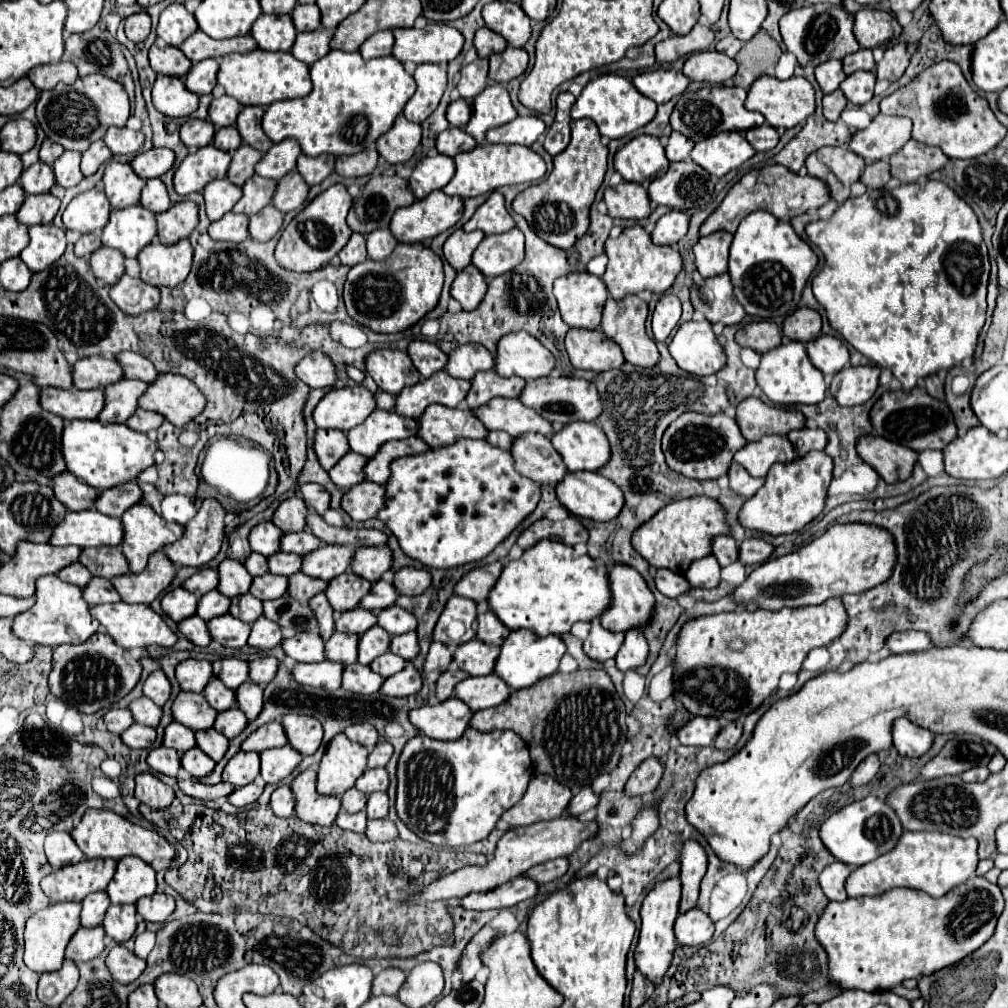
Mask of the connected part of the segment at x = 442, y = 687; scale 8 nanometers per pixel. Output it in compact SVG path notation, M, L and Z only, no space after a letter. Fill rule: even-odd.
M446 671L444 675L440 675L440 679L436 683L436 697L438 697L438 701L450 699L454 695L456 683L460 683L466 677L468 677L466 671Z

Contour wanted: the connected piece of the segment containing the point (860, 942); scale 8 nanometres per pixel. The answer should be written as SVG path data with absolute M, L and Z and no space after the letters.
M970 877L940 899L928 897L916 889L890 889L876 897L846 899L844 903L830 901L816 923L816 941L828 953L828 977L832 985L840 989L860 991L888 991L906 979L920 979L932 975L944 967L962 961L984 945L996 927L996 919L1004 909L1004 897L998 885L984 877Z

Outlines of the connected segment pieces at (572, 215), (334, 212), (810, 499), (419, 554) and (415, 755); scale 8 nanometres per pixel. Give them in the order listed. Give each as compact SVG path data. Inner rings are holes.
M578 119L578 121L574 121L572 123L572 141L570 141L570 145L566 147L564 153L554 157L552 173L544 181L524 189L514 199L512 209L518 215L522 215L528 221L528 225L536 231L536 235L542 237L546 243L550 243L550 245L554 245L558 249L570 249L588 231L588 225L590 225L588 223L588 211L590 211L590 205L592 205L592 201L596 197L596 191L600 189L600 185L604 181L606 157L608 157L608 149L600 143L600 133L598 133L596 123L592 123L592 119Z
M342 183L332 185L330 189L322 191L308 207L304 207L292 223L284 229L278 245L276 245L276 261L296 273L310 273L328 265L338 251L348 243L352 231L346 225L346 215L352 207L352 197Z
M824 451L806 453L804 457L794 459L792 463L774 463L760 491L744 503L740 511L740 523L748 529L762 531L768 535L786 535L800 531L824 509L830 481L832 459L828 459Z
M460 439L452 447L438 447L424 455L410 455L392 463L392 479L386 485L388 507L378 515L398 537L404 553L430 569L450 569L488 557L538 505L540 485L514 469L508 451L492 447L486 439Z
M470 727L456 741L416 735L398 761L396 811L408 829L432 845L470 845L486 839L502 813L524 797L530 777L528 747L514 731L480 733Z

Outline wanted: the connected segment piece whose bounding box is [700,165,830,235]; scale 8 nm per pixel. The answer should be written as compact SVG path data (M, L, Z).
M768 165L764 169L754 169L750 173L746 173L730 191L728 195L724 197L724 201L718 205L718 209L704 221L704 225L700 227L700 235L710 235L714 231L730 231L730 233L736 233L740 221L756 211L756 209L764 209L764 211L770 211L772 215L776 215L778 219L784 219L784 221L790 221L792 217L796 215L802 215L810 209L816 209L816 207L822 207L830 201L830 195L828 195L828 187L824 181L816 179L816 177L800 177L796 175L794 171L786 169L786 167L780 167L780 165Z

